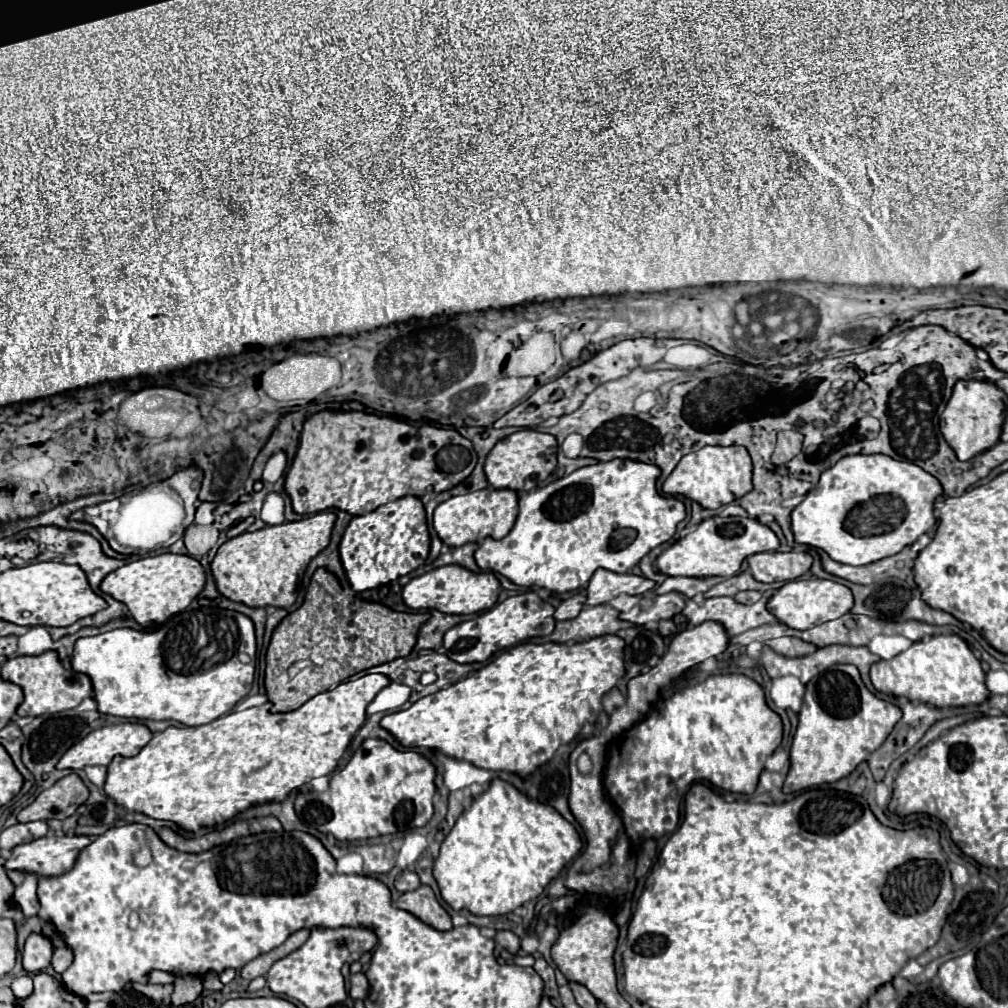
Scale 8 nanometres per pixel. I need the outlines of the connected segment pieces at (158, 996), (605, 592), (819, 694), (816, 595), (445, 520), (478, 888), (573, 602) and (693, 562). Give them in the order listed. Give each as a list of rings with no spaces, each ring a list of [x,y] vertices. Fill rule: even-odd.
[[[133,984],[133,988],[137,990],[137,992],[141,992],[143,996],[147,996],[149,1000],[155,1000],[155,1002],[161,1002],[161,1000],[165,1000],[167,996],[171,996],[173,994],[174,987],[171,984],[167,984],[167,986],[155,986],[155,984]]]
[[[599,568],[587,586],[587,606],[607,604],[621,594],[645,594],[651,590],[655,582],[635,574],[615,574]]]
[[[837,664],[829,672],[813,678],[807,684],[799,712],[799,726],[791,744],[791,768],[783,792],[795,794],[849,776],[885,742],[899,718],[901,710],[873,696],[861,682],[859,670],[851,664]]]
[[[807,578],[807,580],[793,580],[781,586],[769,600],[769,610],[777,616],[779,622],[787,624],[795,630],[809,630],[817,624],[837,620],[843,614],[847,614],[853,608],[853,594],[847,586],[833,582],[833,580],[821,580],[821,578]]]
[[[485,488],[477,492],[469,492],[463,496],[453,496],[447,502],[439,504],[433,514],[433,528],[437,536],[447,546],[463,546],[469,542],[481,544],[485,538],[501,540],[515,524],[517,518],[517,492],[515,490],[495,490]]]
[[[495,778],[489,788],[473,800],[471,808],[457,818],[453,830],[443,840],[439,858],[433,864],[433,876],[439,884],[441,898],[453,910],[465,908],[473,916],[501,916],[535,900],[579,850],[581,838],[577,830],[557,810],[529,800],[509,782]]]
[[[575,594],[575,596],[571,596],[571,598],[567,598],[567,600],[563,600],[559,604],[559,608],[555,610],[553,618],[555,620],[571,620],[583,610],[583,606],[585,606],[585,596],[583,594]]]
[[[713,516],[703,520],[691,534],[685,538],[677,540],[669,548],[661,552],[657,558],[657,568],[667,574],[667,576],[695,576],[695,578],[705,578],[705,576],[735,576],[741,568],[741,562],[747,556],[753,556],[757,552],[773,552],[779,548],[779,538],[761,522],[753,518],[741,518],[741,516],[731,516],[731,518],[721,518]]]

